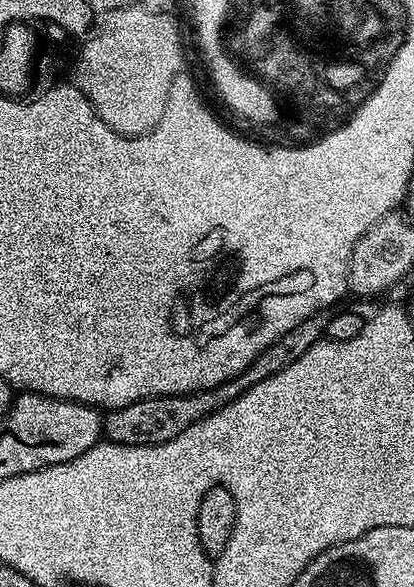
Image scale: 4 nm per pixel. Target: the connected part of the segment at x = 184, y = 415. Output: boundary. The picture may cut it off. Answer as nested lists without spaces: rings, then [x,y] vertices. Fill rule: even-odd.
[[[323,309],[317,314],[310,315],[300,325],[293,326],[292,330],[283,334],[277,342],[273,342],[272,346],[267,347],[241,375],[235,377],[234,380],[218,384],[213,390],[190,392],[187,396],[154,396],[131,404],[124,403],[121,408],[110,409],[103,416],[103,436],[108,441],[125,446],[153,446],[177,438],[177,434],[181,434],[181,430],[189,430],[193,422],[213,414],[219,408],[226,408],[229,402],[236,400],[245,390],[279,370],[283,370],[297,358],[301,358],[310,346],[326,335],[332,315],[330,309]]]

